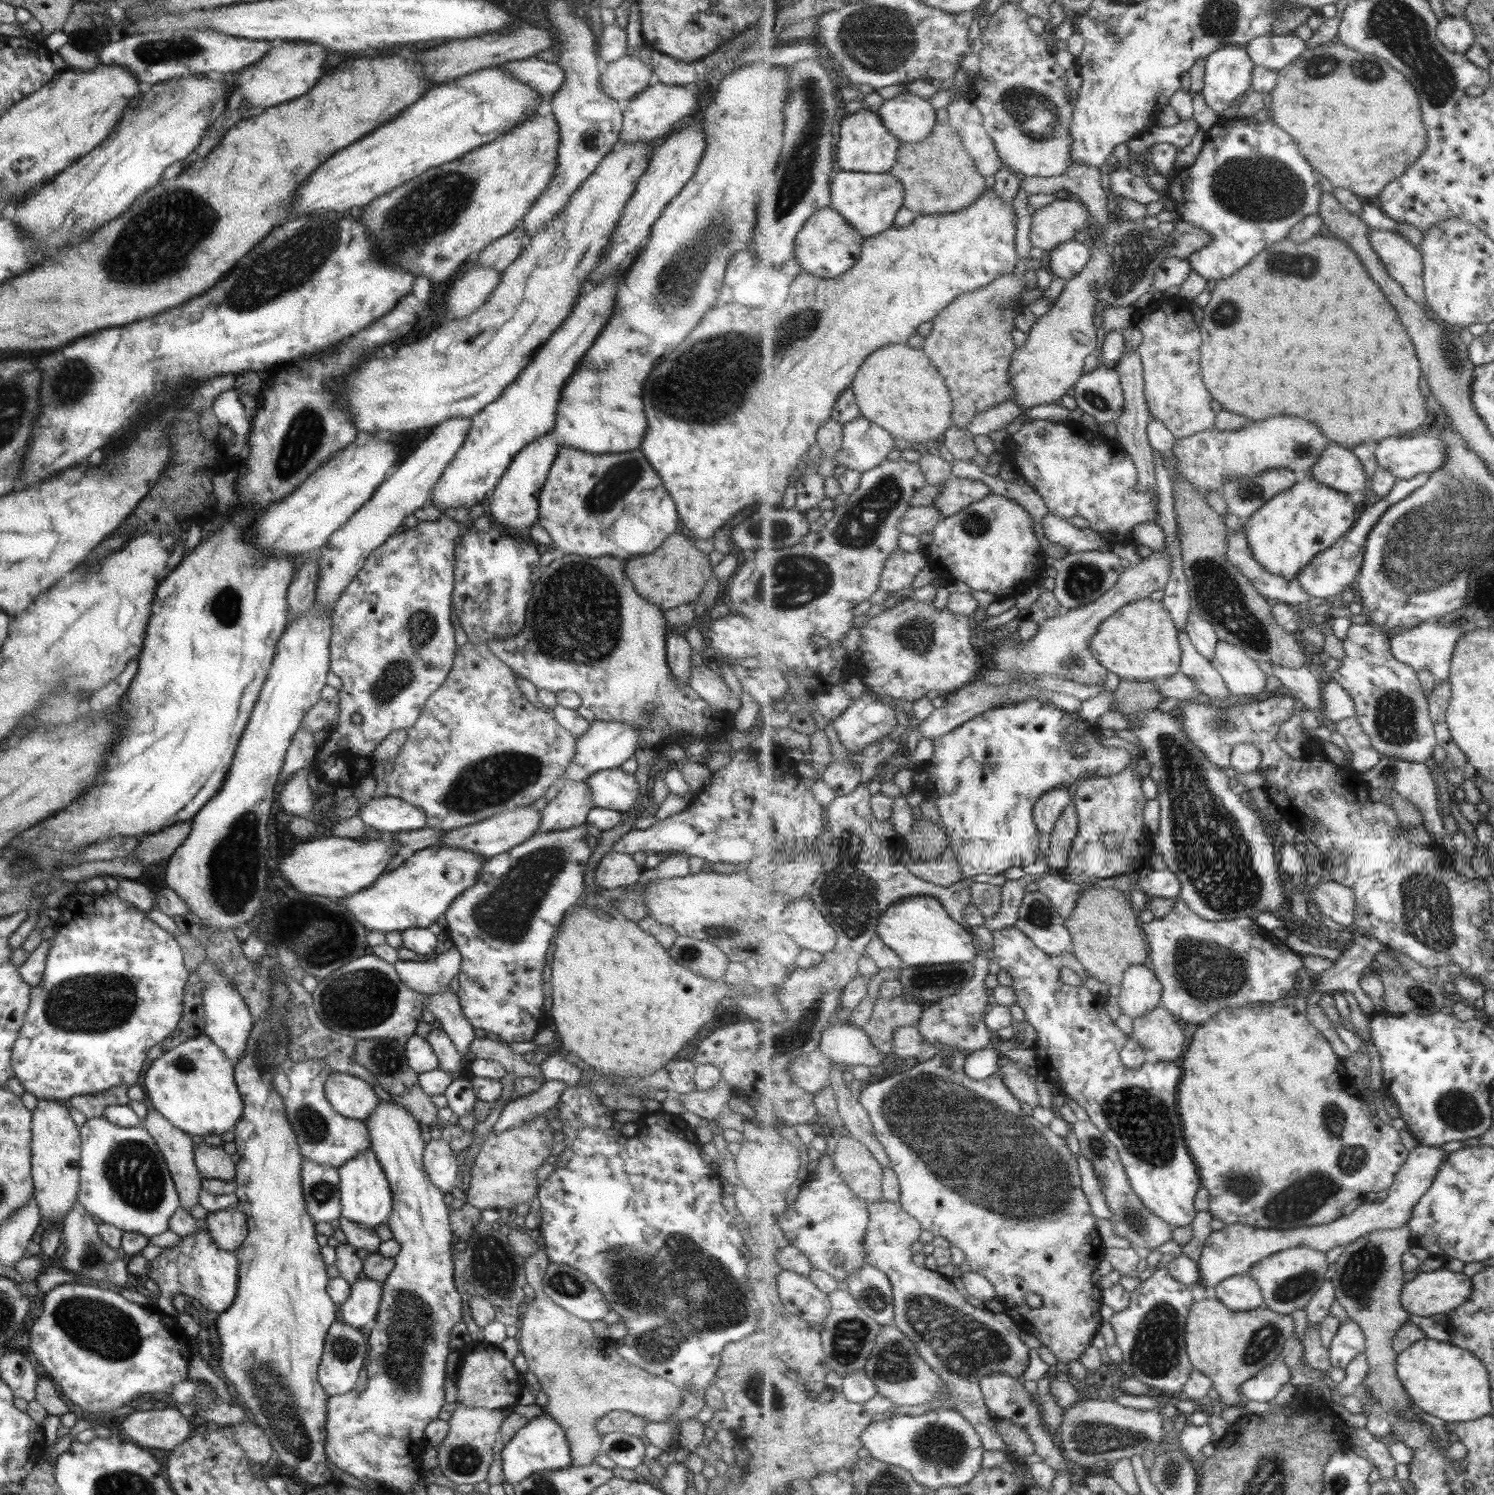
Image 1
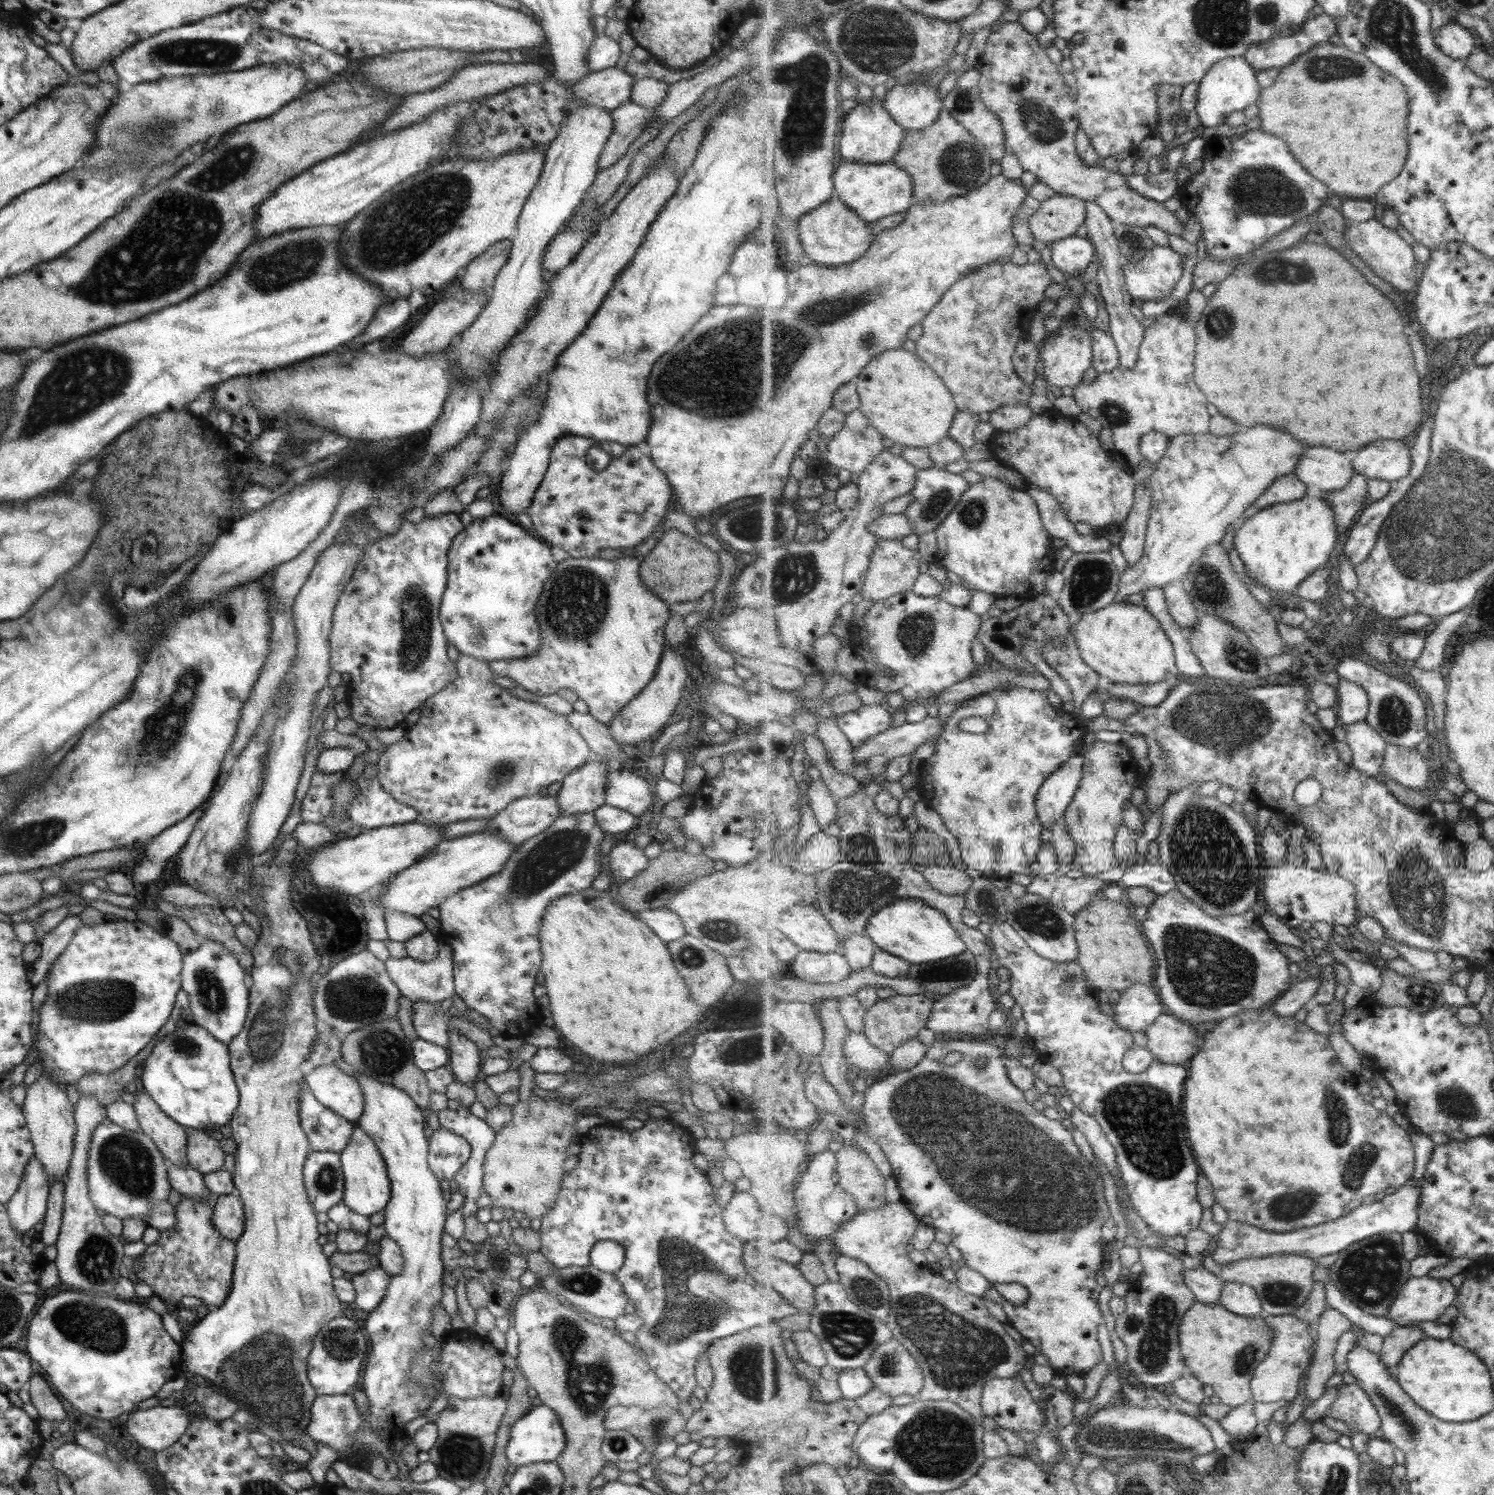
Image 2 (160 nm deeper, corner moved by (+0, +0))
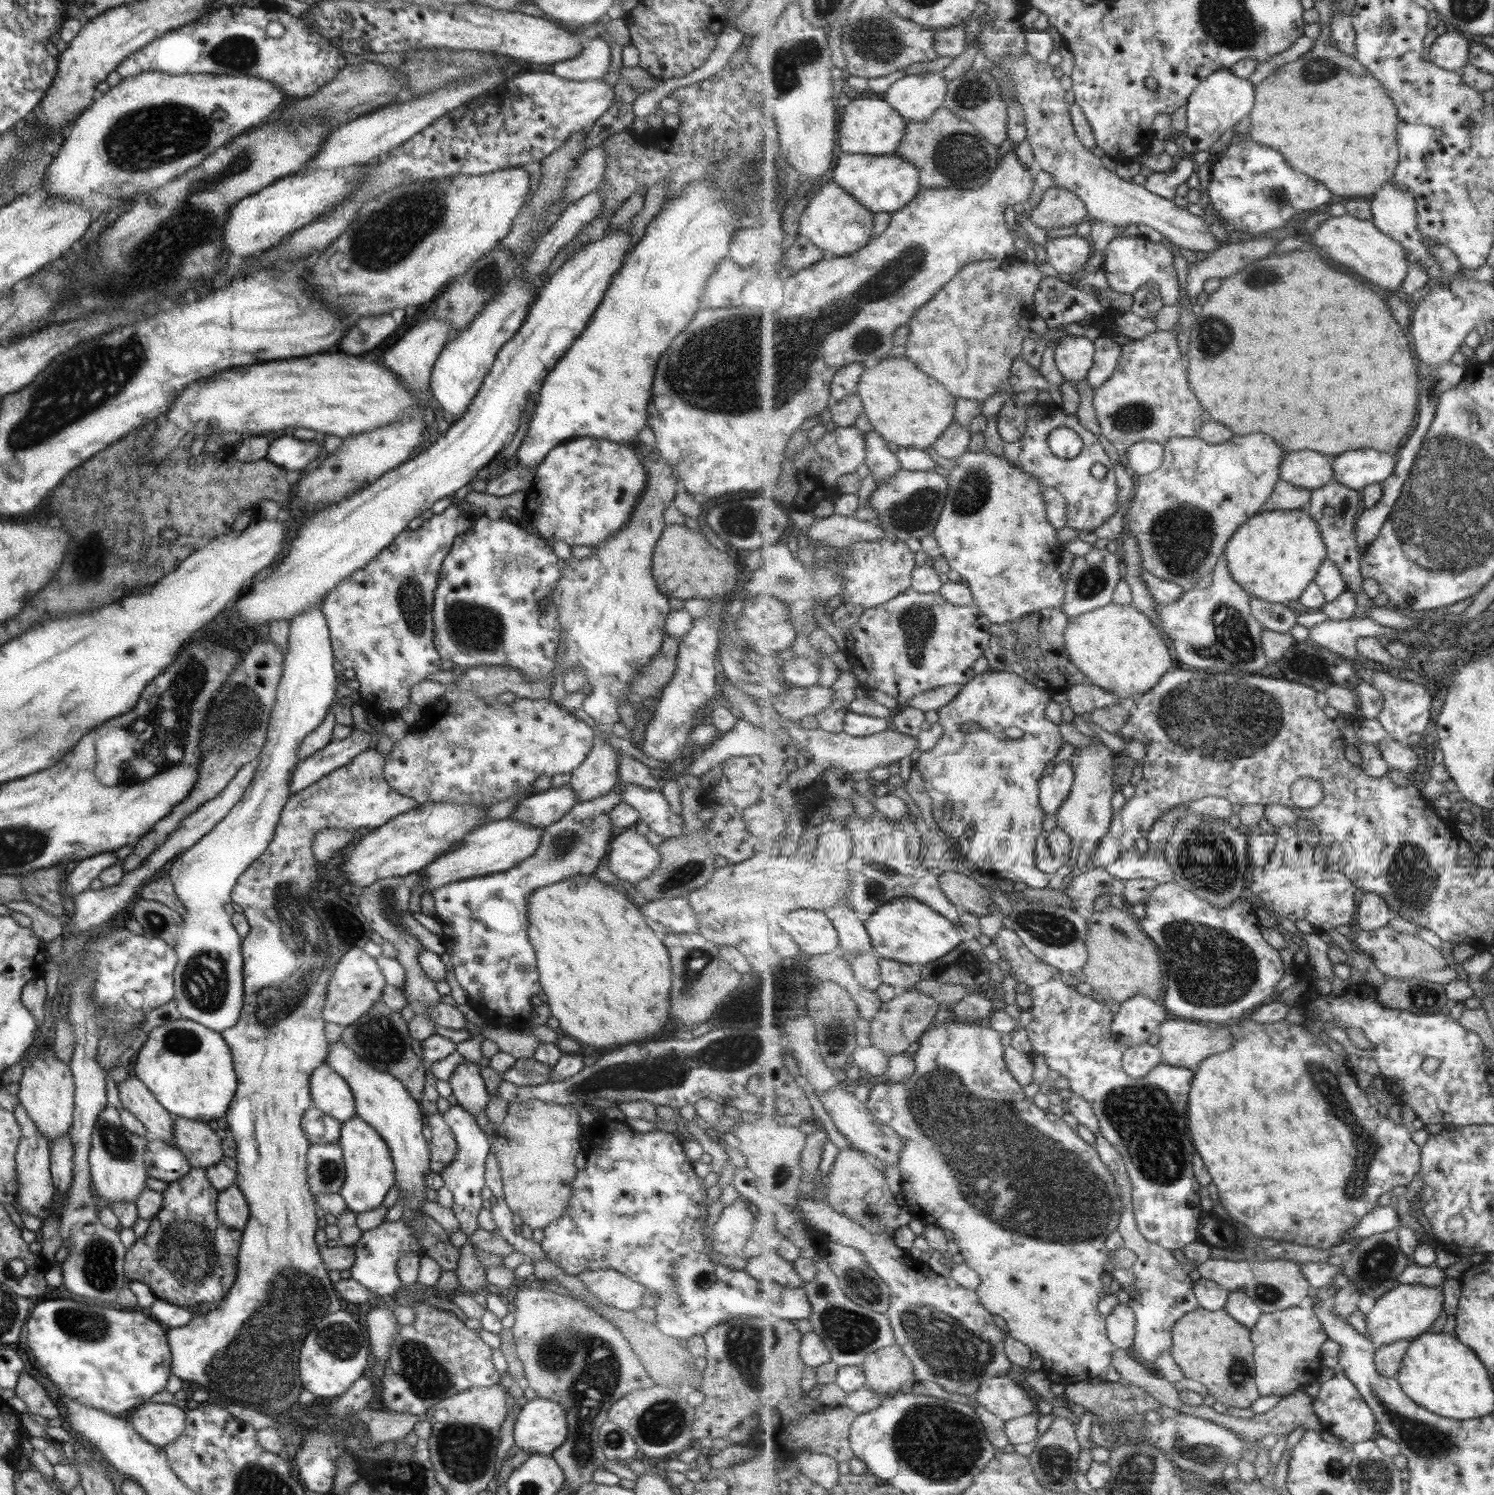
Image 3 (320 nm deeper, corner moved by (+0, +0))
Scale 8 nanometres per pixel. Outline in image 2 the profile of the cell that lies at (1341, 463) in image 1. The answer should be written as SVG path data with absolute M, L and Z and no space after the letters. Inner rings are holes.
M1323 446L1305 448L1304 455L1301 456L1294 472L1309 488L1315 488L1316 486L1324 493L1343 489L1356 473L1352 460L1349 460L1343 452Z

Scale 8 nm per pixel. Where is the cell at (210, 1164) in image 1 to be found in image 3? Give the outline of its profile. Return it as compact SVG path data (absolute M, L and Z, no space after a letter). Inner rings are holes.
M172 1118L173 1145L181 1151L189 1167L205 1169L220 1162L222 1140L207 1123Z

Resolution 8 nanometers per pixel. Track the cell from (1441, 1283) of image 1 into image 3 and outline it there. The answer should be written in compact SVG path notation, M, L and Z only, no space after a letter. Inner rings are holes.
M1401 1283L1396 1289L1390 1290L1375 1300L1375 1305L1366 1314L1366 1330L1369 1338L1376 1344L1377 1348L1386 1344L1394 1344L1398 1340L1416 1338L1428 1332L1437 1322L1437 1318L1443 1312L1443 1289L1438 1286L1427 1286L1425 1284Z

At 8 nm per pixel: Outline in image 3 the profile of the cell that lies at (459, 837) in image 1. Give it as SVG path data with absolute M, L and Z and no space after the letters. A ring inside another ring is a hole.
M566 783L558 787L550 786L538 793L525 797L508 816L518 823L530 827L545 828L556 823L564 814L567 814L576 804L576 794Z

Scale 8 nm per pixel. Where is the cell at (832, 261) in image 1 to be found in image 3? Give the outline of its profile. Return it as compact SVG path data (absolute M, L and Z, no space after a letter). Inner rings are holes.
M838 182L827 183L817 190L807 209L800 216L800 232L822 248L827 259L856 253L873 239L875 213L867 210L847 191Z

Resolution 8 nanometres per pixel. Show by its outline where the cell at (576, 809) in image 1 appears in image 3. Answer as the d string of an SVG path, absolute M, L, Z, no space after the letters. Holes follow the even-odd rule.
M597 735L583 763L570 773L568 785L576 794L576 802L581 802L606 795L617 782L617 756Z

